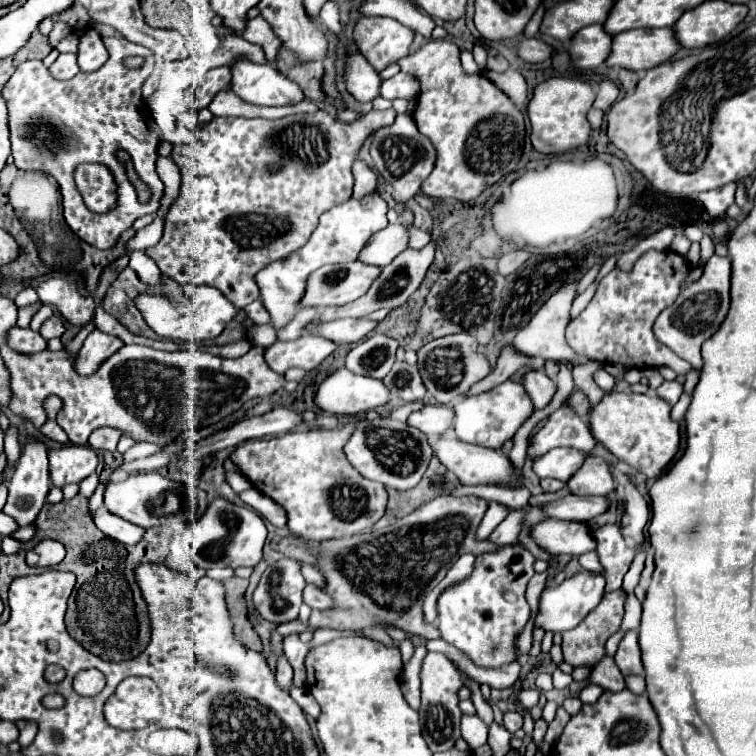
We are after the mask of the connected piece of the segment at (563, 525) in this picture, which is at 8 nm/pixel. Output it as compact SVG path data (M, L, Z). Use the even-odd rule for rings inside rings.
M545 519L531 527L531 539L547 553L579 557L595 549L595 539L585 523Z

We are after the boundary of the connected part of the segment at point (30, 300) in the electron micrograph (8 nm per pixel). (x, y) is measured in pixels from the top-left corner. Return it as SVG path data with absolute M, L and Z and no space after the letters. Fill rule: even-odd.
M27 286L16 297L15 304L18 308L22 308L33 305L37 301L39 301L39 297L36 290Z

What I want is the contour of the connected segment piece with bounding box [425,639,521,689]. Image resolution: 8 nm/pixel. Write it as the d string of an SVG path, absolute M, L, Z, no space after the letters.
M429 639L429 641L425 641L425 645L427 645L429 651L441 651L441 653L445 653L473 681L487 683L489 687L495 687L495 689L507 689L507 687L511 687L519 679L519 673L521 673L521 665L517 661L513 661L509 665L503 665L501 669L481 669L481 667L475 667L461 651L457 651L455 647L451 647L449 643L445 643L441 639L433 639L433 641Z

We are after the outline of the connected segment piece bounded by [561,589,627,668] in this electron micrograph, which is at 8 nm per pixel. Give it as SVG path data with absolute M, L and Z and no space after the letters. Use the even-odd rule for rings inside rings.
M617 589L613 593L605 593L601 603L575 627L562 633L562 653L564 661L574 668L579 665L595 665L599 659L605 655L605 641L619 631L621 621L623 621L623 605L627 601L627 593L623 589Z

